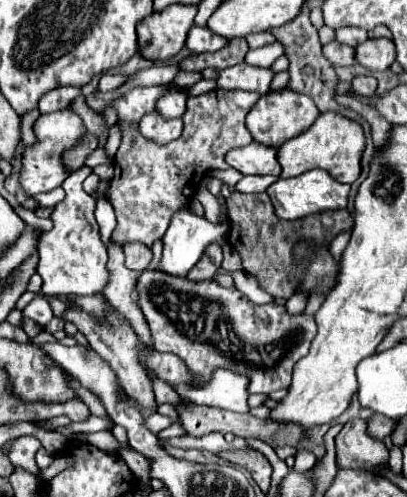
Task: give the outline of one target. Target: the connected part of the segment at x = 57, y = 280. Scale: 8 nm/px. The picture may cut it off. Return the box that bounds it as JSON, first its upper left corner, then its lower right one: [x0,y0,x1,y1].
[37,167,107,295]

